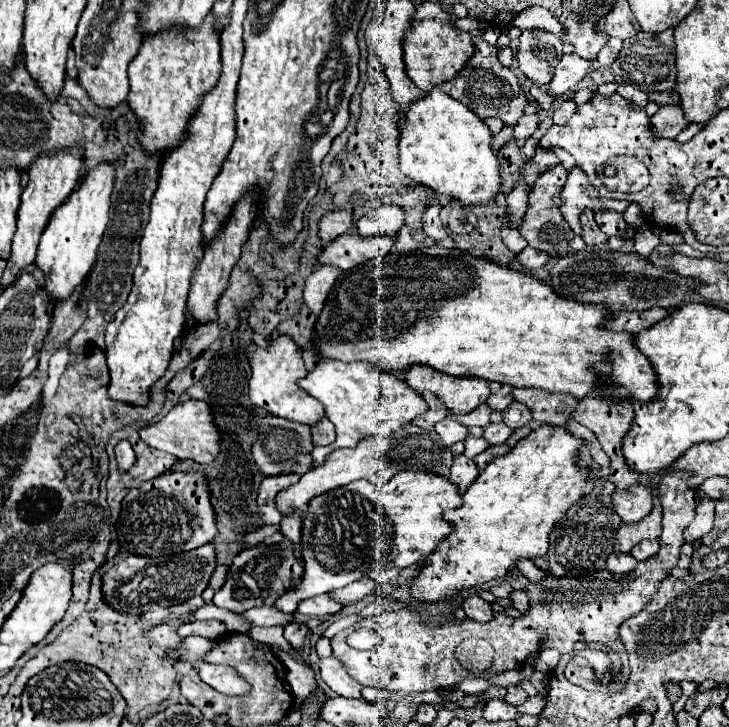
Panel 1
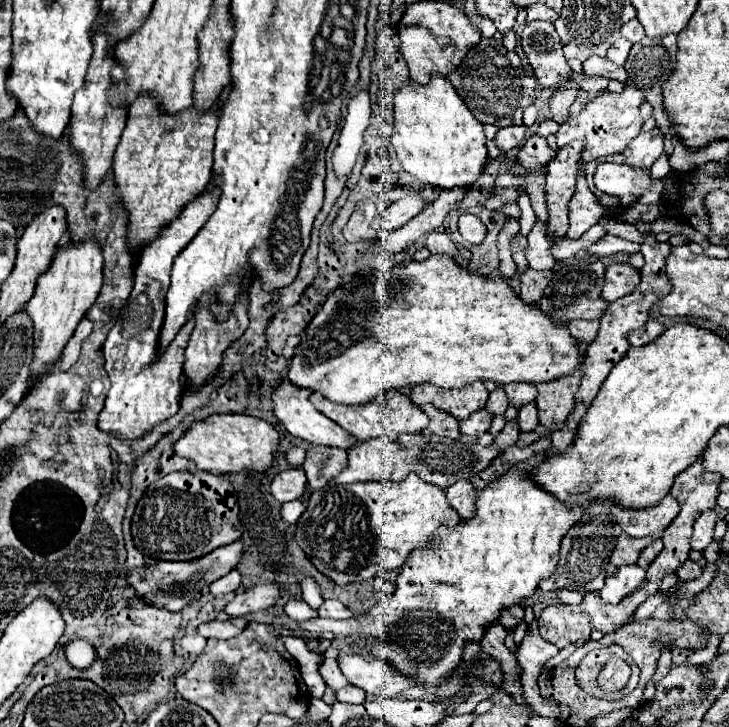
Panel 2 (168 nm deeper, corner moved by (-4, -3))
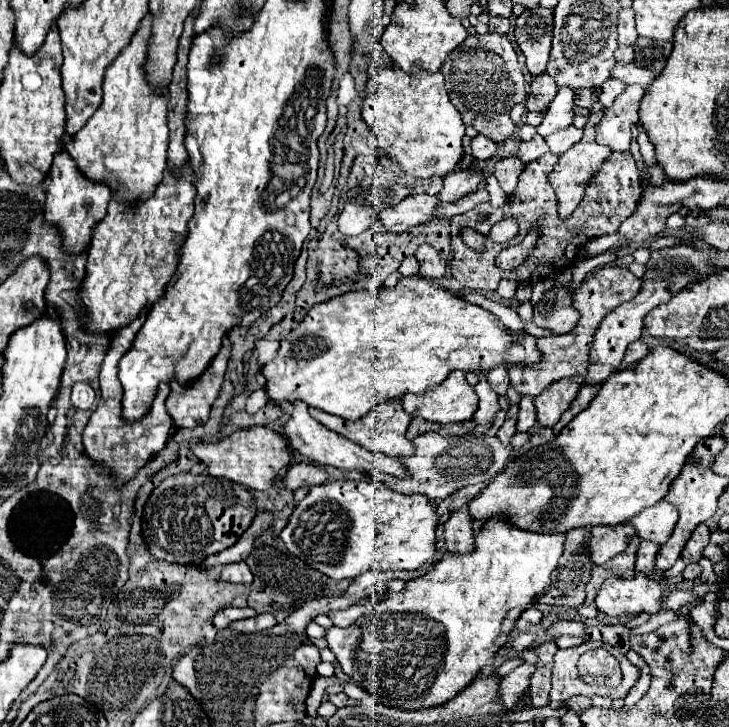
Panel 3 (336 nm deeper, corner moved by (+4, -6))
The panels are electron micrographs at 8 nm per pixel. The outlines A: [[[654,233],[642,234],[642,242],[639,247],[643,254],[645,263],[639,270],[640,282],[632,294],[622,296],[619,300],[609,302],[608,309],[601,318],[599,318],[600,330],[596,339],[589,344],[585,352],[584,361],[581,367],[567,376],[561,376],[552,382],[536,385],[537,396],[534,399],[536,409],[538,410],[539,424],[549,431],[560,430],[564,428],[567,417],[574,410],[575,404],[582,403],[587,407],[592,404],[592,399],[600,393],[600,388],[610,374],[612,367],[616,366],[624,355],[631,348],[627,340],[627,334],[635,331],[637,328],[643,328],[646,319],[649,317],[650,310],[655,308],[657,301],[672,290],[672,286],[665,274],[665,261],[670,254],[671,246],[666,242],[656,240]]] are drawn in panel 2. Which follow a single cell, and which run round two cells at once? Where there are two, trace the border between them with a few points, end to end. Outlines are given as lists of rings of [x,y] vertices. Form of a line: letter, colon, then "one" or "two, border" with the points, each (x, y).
A: two, border (580, 367), (579, 370), (582, 375), (574, 395), (576, 403)

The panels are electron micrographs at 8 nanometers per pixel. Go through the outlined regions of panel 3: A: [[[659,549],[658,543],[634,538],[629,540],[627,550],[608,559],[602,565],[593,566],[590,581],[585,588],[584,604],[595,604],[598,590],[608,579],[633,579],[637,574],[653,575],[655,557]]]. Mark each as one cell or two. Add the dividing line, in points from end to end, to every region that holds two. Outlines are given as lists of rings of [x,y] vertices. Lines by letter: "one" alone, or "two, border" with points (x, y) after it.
A: two, border (641, 540), (634, 555), (634, 570), (637, 573)

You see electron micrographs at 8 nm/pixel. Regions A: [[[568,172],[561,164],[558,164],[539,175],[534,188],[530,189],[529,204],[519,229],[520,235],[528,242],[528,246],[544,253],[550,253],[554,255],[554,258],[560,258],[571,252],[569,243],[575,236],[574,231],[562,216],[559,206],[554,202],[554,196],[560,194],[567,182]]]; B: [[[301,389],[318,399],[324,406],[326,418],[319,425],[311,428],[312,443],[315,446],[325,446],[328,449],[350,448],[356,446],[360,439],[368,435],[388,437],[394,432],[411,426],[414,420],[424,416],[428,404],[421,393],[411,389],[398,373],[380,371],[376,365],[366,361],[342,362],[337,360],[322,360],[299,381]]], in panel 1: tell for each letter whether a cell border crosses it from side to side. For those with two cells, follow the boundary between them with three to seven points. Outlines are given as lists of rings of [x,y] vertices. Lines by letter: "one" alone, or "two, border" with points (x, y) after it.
A: one
B: two, border (326, 418), (332, 423), (335, 433), (334, 442), (326, 446)

